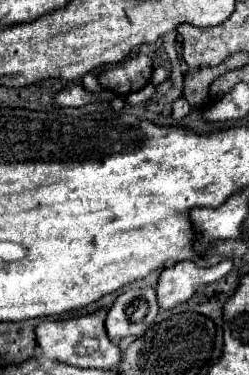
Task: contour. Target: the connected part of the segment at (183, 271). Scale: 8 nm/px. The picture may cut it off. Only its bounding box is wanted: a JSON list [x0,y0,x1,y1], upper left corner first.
[156,259,230,309]

